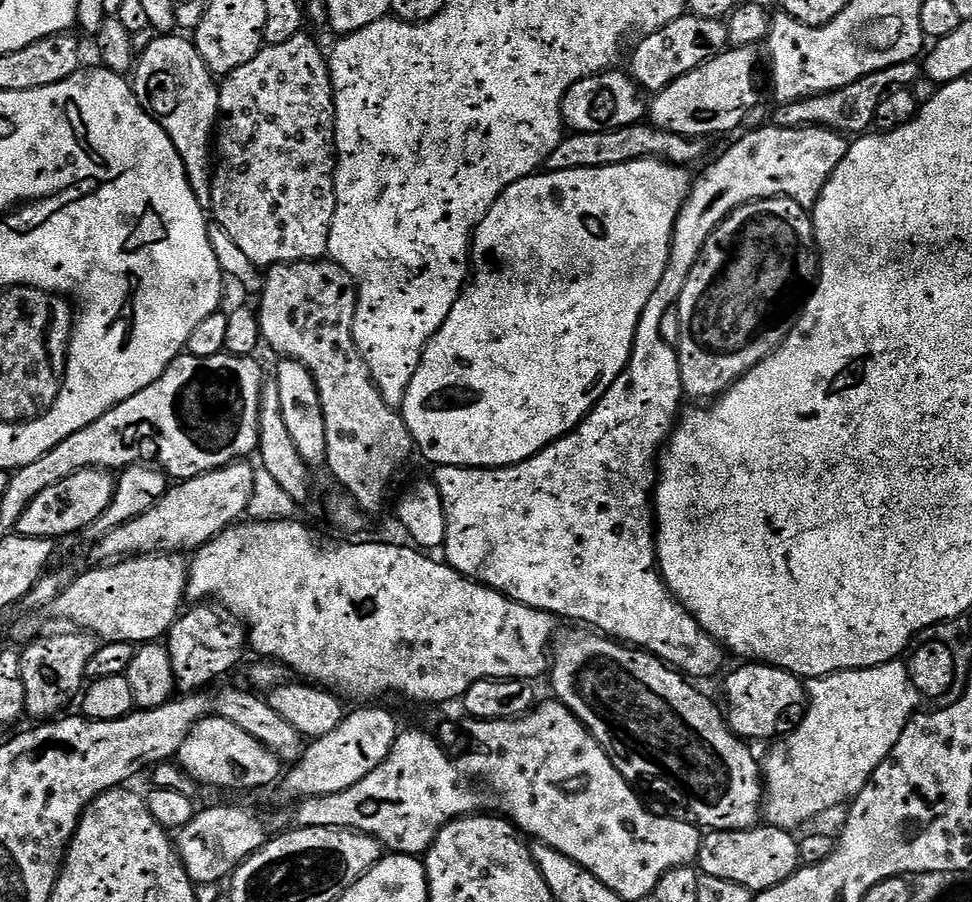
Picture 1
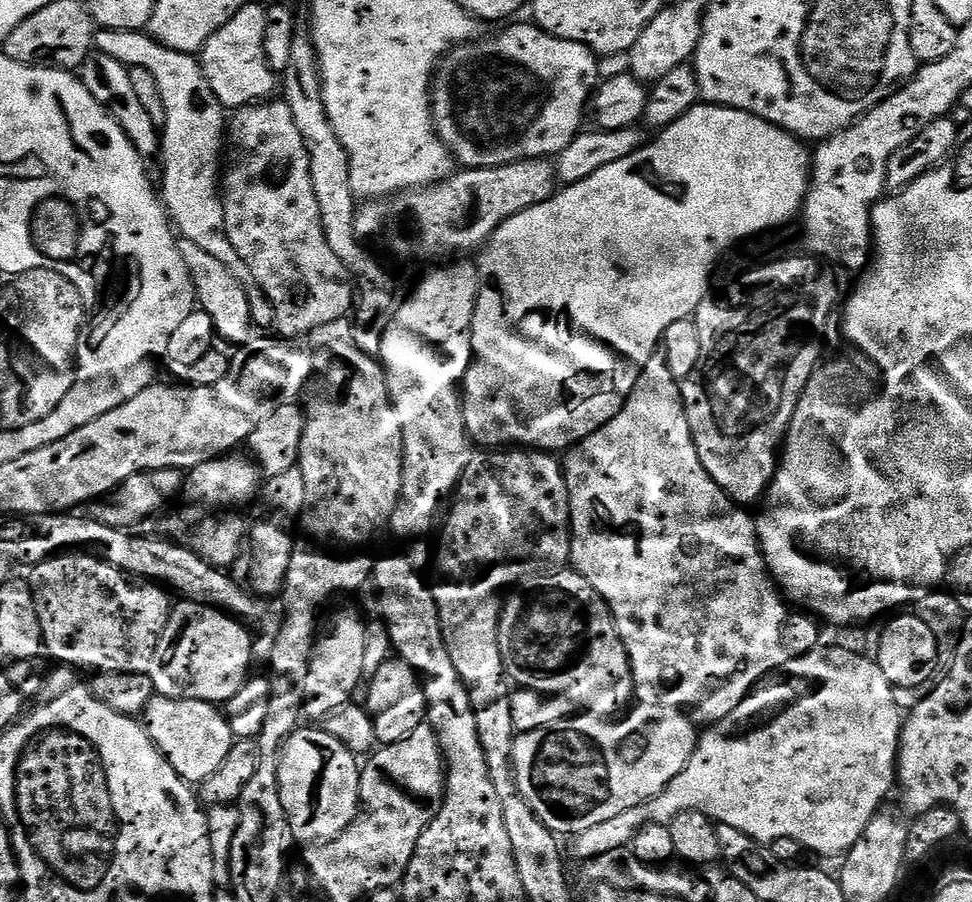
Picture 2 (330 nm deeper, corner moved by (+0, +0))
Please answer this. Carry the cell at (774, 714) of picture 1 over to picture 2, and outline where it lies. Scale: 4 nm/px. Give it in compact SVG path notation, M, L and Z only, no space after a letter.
M642 703L625 711L619 719L573 714L567 720L554 722L554 726L542 726L542 730L530 730L517 735L512 751L516 785L522 798L526 798L530 810L534 810L537 818L557 837L577 836L582 834L582 830L590 830L662 794L662 790L666 790L666 786L678 778L682 770L686 770L694 754L698 739L695 723L697 721L687 711Z

